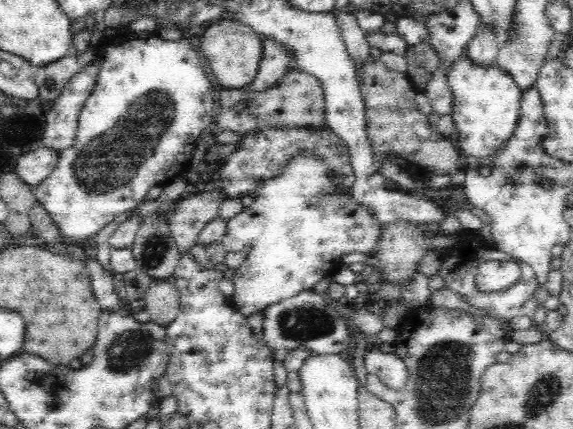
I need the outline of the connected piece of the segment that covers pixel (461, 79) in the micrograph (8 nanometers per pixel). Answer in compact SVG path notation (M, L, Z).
M467 49L462 51L460 59L448 67L446 83L452 92L454 107L451 115L457 129L456 143L460 152L465 153L471 161L478 157L492 157L494 151L504 147L512 137L512 131L518 122L522 97L520 86L507 71L495 63L475 63Z

